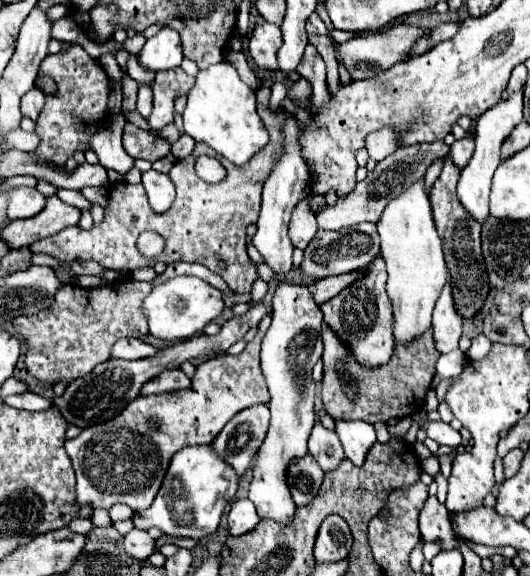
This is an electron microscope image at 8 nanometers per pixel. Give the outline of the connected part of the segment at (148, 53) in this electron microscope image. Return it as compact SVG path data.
M162 27L154 37L146 41L140 51L140 63L152 71L174 69L182 63L182 43L178 31Z

